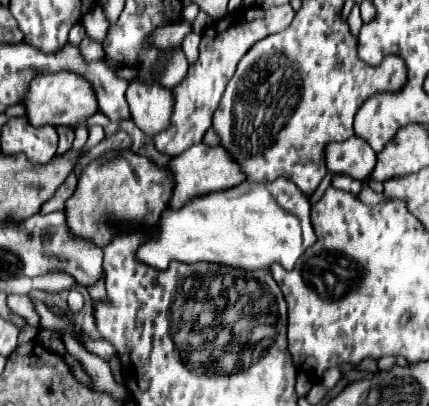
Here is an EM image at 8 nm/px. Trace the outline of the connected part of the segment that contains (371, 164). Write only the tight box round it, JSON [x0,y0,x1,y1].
[326,137,376,181]

